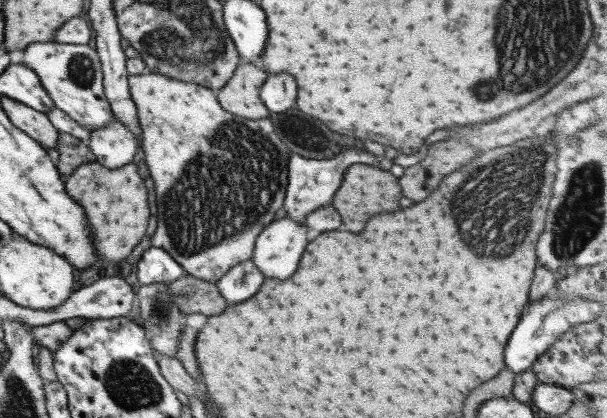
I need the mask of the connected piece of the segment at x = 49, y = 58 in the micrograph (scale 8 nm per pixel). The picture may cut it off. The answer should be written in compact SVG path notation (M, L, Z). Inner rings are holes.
M32 43L24 49L22 63L35 70L54 105L86 129L100 129L113 122L111 105L103 92L103 69L97 50L88 44Z

